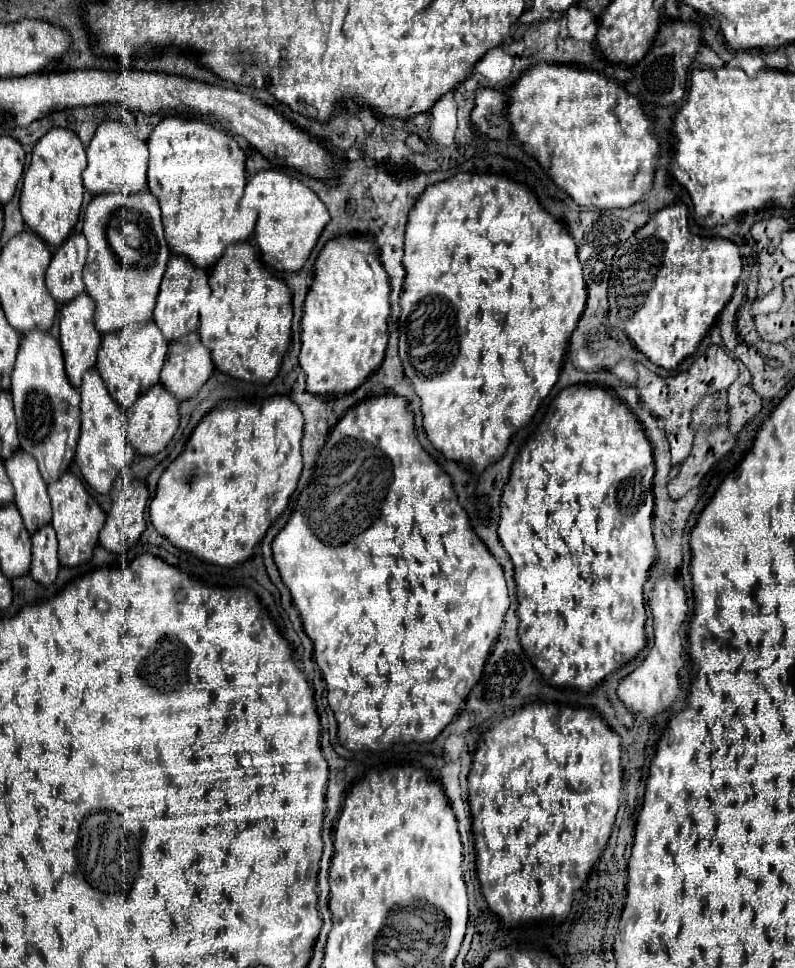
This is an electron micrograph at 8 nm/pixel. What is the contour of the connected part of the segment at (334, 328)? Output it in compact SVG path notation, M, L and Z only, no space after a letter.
M368 236L330 240L318 260L314 284L304 302L300 366L312 394L354 392L384 360L388 346L390 280L380 264L376 244Z

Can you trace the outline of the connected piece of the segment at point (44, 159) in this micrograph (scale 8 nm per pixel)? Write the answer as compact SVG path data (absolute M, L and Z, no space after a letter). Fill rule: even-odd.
M66 128L48 130L32 150L30 168L24 174L20 194L20 214L30 230L34 230L48 246L58 248L78 222L82 206L82 170L86 168L86 152L80 138Z

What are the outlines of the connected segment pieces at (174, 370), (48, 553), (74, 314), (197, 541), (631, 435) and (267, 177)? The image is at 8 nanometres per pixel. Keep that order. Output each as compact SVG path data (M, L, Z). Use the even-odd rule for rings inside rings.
M194 332L184 340L170 342L168 356L160 372L160 384L182 402L194 398L212 372L214 364L210 352Z
M44 526L32 536L32 568L30 576L42 584L52 586L58 576L58 540L52 526Z
M86 292L76 296L68 304L64 304L64 308L60 308L60 346L62 346L62 354L64 354L64 362L66 362L66 374L74 388L80 388L84 372L94 368L96 354L98 354L98 348L102 342L102 336L96 330L92 316L94 316L94 302L90 300L90 296Z
M272 396L250 406L216 406L194 428L184 452L158 480L158 490L150 504L150 520L158 534L166 536L176 548L210 564L236 566L246 562L296 490L302 472L302 426L302 412L288 396Z
M582 384L582 386L570 386L564 388L550 404L550 410L534 435L528 439L526 446L520 450L518 458L512 464L512 474L508 484L504 486L502 494L502 516L498 526L498 538L504 546L504 550L510 554L514 564L514 580L516 580L516 596L518 596L518 638L528 654L528 658L534 662L538 672L544 676L544 680L550 686L564 686L574 688L580 692L590 692L594 686L598 686L608 674L622 668L630 660L638 656L638 652L646 646L646 634L644 625L646 622L646 610L644 606L644 582L650 576L650 570L654 562L658 560L658 552L652 538L652 508L654 508L654 496L652 496L652 476L654 476L654 460L652 460L652 446L648 444L644 430L640 422L634 418L630 408L620 402L618 398L612 398L612 394L604 388Z
M260 170L254 176L248 178L248 184L244 189L244 204L248 204L256 214L256 244L258 244L258 252L264 264L268 264L270 268L278 270L278 272L300 272L310 256L310 252L314 250L324 226L330 222L330 214L328 208L324 206L324 202L316 196L316 192L312 192L308 186L304 186L300 180L280 172L280 170Z

